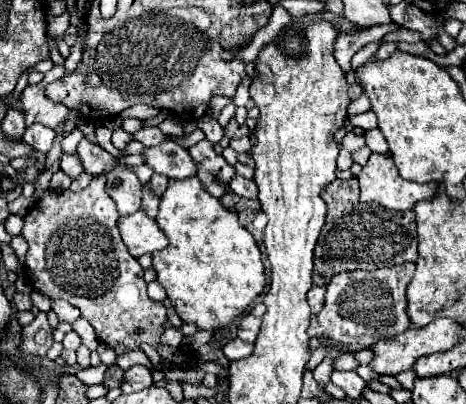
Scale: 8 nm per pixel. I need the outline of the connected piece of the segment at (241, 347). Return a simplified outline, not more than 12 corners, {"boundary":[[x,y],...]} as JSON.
{"boundary":[[233,338],[223,346],[229,360],[251,356],[253,344]]}

